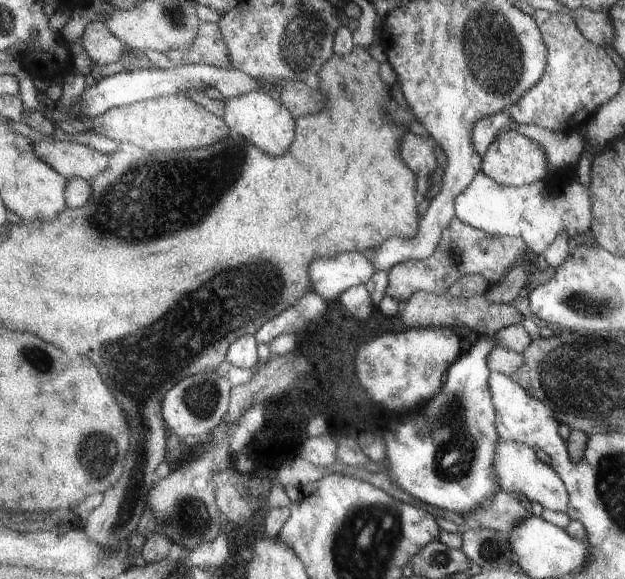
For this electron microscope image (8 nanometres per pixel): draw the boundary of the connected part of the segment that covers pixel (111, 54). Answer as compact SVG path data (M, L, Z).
M103 20L91 22L87 26L81 44L95 68L117 62L127 50L127 44L121 38L117 38L117 34L113 34Z

